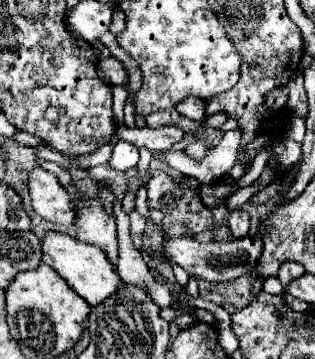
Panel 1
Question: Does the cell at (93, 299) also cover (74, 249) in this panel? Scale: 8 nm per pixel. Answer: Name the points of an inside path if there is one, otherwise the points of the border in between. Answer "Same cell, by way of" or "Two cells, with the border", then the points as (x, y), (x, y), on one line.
Same cell, by way of (93, 298)

